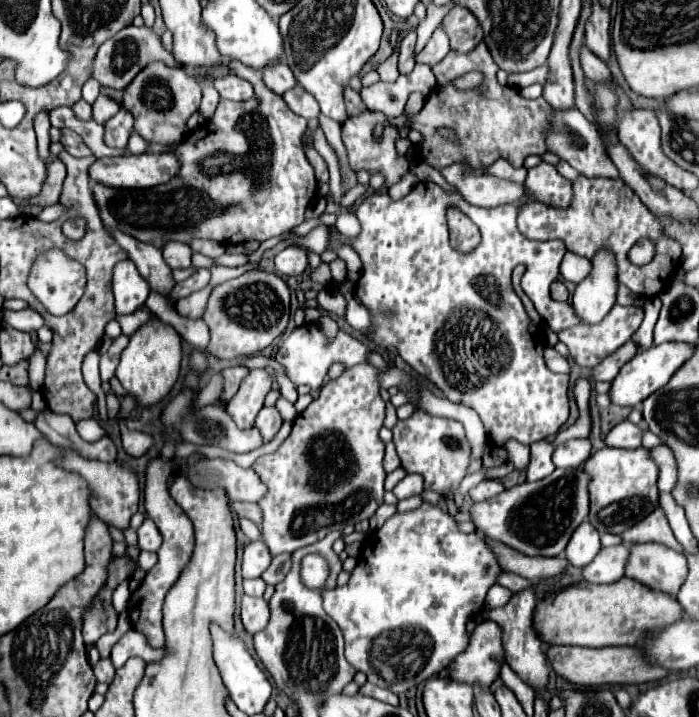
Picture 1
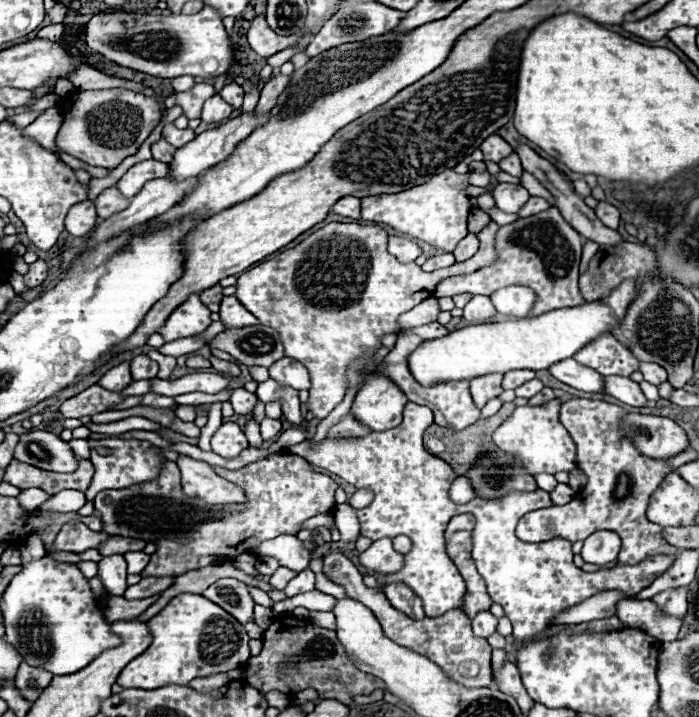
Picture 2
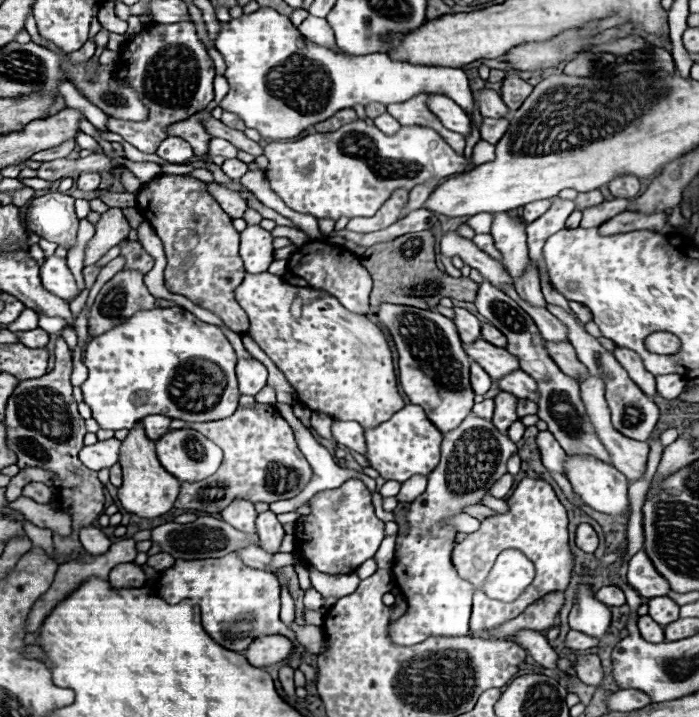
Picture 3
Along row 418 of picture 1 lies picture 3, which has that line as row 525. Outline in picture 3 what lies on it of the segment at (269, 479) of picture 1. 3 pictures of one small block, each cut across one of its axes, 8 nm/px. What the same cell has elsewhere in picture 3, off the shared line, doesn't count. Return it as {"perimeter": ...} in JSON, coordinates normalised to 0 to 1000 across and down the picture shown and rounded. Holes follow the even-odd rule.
{"perimeter":[[[504,667],[478,683],[461,683],[443,697],[443,717],[423,725],[421,739],[421,770],[443,792],[452,792],[464,801],[504,801],[518,784],[535,778],[544,756],[549,753],[549,728],[538,722],[532,695],[518,669]]]}

